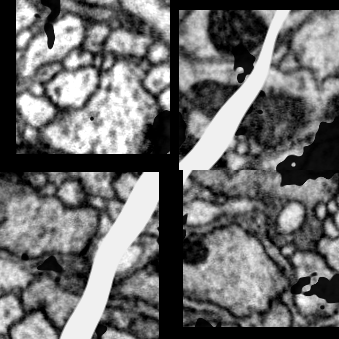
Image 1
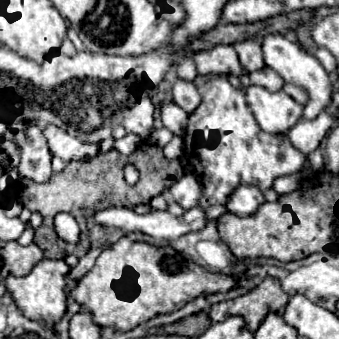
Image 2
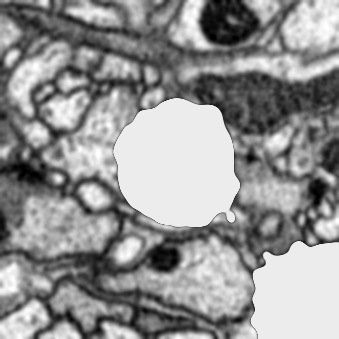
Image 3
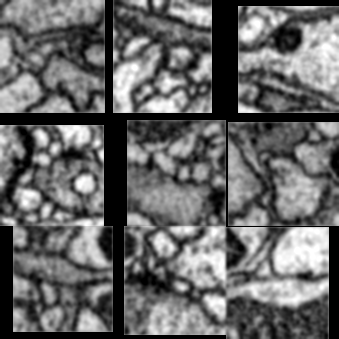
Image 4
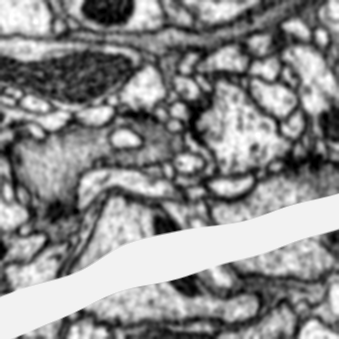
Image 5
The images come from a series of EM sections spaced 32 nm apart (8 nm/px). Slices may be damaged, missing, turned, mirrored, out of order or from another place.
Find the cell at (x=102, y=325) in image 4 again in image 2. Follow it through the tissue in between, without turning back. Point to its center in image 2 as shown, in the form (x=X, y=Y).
(x=140, y=120)

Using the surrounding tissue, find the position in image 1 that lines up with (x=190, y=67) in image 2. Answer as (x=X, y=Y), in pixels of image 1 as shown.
(x=153, y=51)

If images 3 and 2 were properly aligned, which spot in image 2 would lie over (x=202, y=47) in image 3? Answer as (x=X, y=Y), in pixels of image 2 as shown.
(x=132, y=50)

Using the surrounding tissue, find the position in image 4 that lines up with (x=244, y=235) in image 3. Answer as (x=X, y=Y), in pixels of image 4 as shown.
(x=245, y=131)

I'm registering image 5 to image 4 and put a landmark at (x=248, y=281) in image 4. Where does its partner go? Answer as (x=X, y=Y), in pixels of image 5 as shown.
(x=76, y=38)

